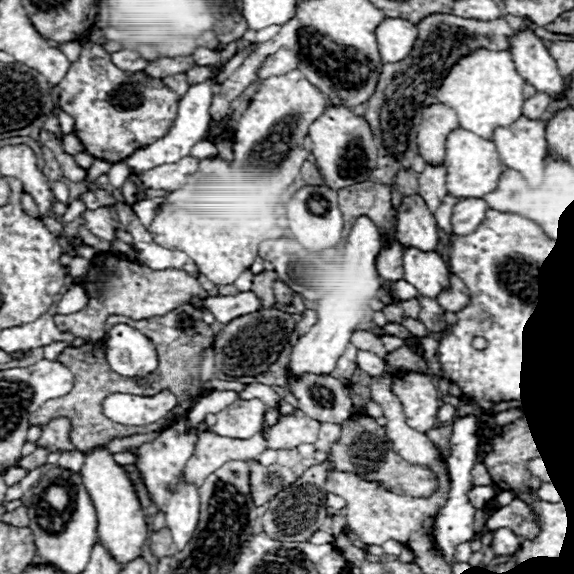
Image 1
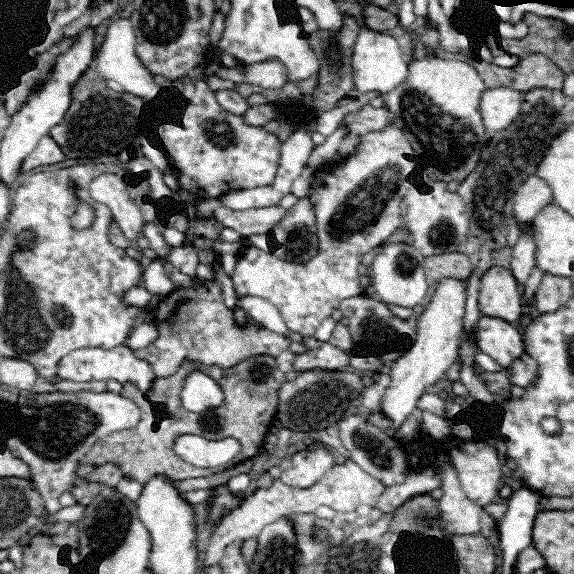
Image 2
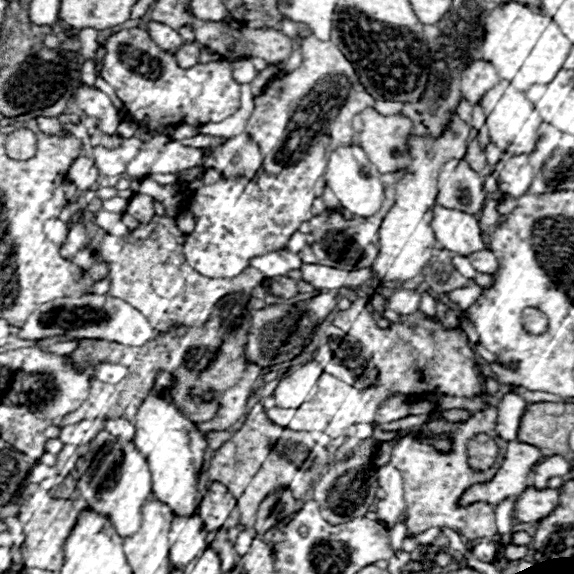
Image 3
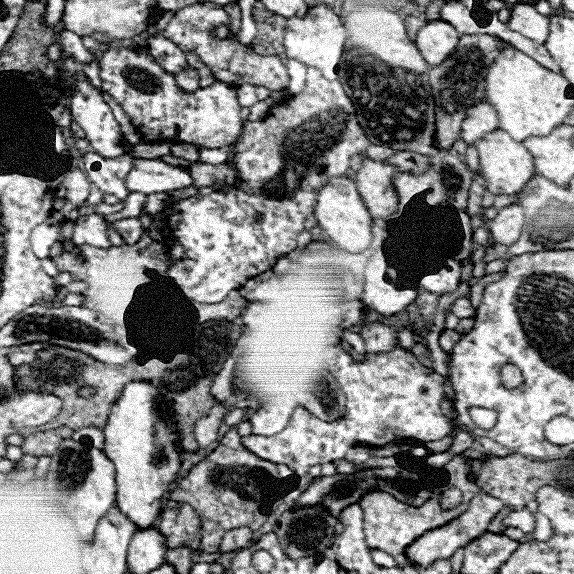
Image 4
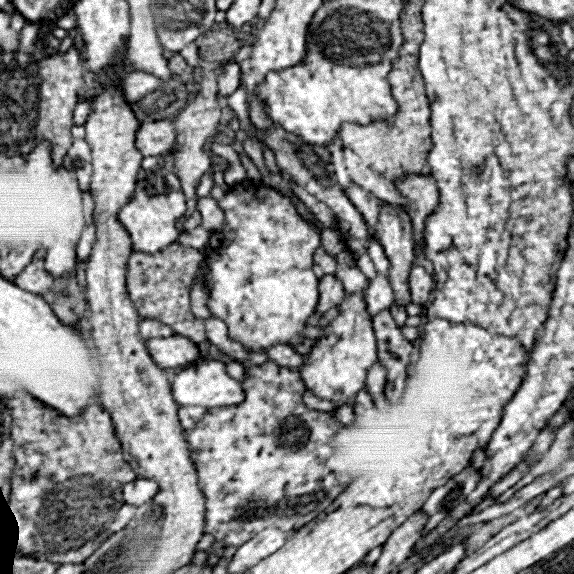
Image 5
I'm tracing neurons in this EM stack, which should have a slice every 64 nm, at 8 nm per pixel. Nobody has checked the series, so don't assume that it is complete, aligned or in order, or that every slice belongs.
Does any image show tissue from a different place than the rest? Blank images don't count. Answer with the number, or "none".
5

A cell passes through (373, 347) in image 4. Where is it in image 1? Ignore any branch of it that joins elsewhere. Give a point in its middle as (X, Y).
(365, 340)

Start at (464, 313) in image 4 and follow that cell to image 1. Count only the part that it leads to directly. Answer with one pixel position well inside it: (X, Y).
(454, 299)

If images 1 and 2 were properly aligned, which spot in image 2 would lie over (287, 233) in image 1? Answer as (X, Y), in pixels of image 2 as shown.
(371, 293)

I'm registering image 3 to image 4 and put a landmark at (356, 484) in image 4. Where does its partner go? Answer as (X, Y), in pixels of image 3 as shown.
(391, 444)

